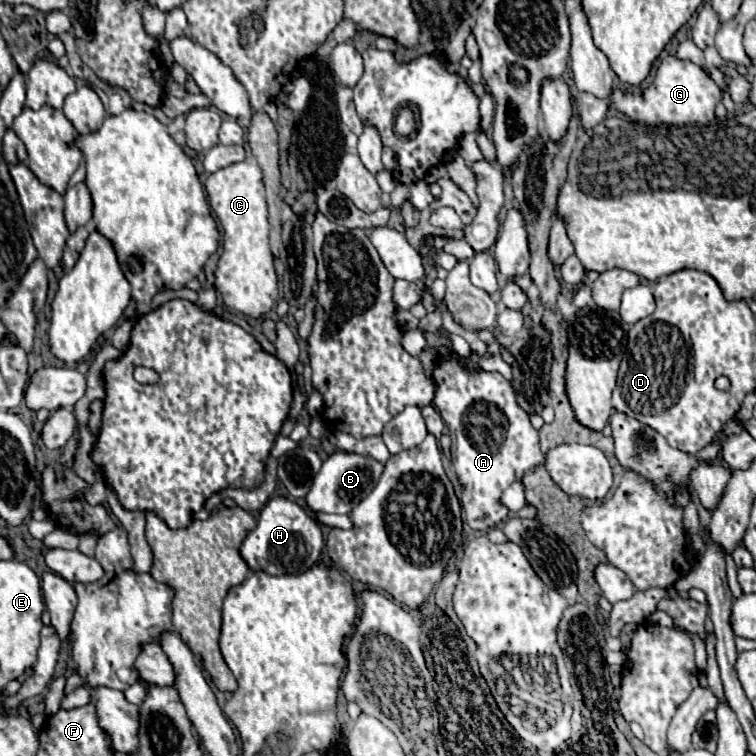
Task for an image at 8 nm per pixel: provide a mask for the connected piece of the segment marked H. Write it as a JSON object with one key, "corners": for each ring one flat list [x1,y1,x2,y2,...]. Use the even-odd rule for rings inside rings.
{"corners":[[272,498,258,516,258,526,248,532,240,546,240,556,252,572,268,572,270,576,298,576,316,566,320,552,324,548,324,538,320,524,314,516,302,510,288,498]]}

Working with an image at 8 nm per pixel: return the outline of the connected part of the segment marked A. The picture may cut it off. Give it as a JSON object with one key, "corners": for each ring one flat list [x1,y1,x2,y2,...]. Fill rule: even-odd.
{"corners":[[448,354,438,360,432,372,434,384,436,384,436,394,434,394,434,408,438,408,442,420,448,426,450,438,452,438,452,464,458,474,462,488,462,498,460,504,466,512,466,522,474,530,490,530,504,522,508,518,508,510,498,502,502,490,506,490,512,482,522,480,526,472,530,472,534,466,542,464,544,454,540,452,540,442,538,442,538,430,530,424,528,414,516,404,514,390,510,382,498,374,498,372,484,372,484,370,468,370,464,362]]}

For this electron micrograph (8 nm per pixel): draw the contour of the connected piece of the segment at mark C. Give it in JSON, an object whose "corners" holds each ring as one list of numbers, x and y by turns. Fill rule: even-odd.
{"corners":[[252,162,230,164,206,180,208,202,224,230,224,252,214,270,214,288,220,292,224,306,250,318,266,316,278,300,278,278,274,256,268,246,268,210,260,168]]}

